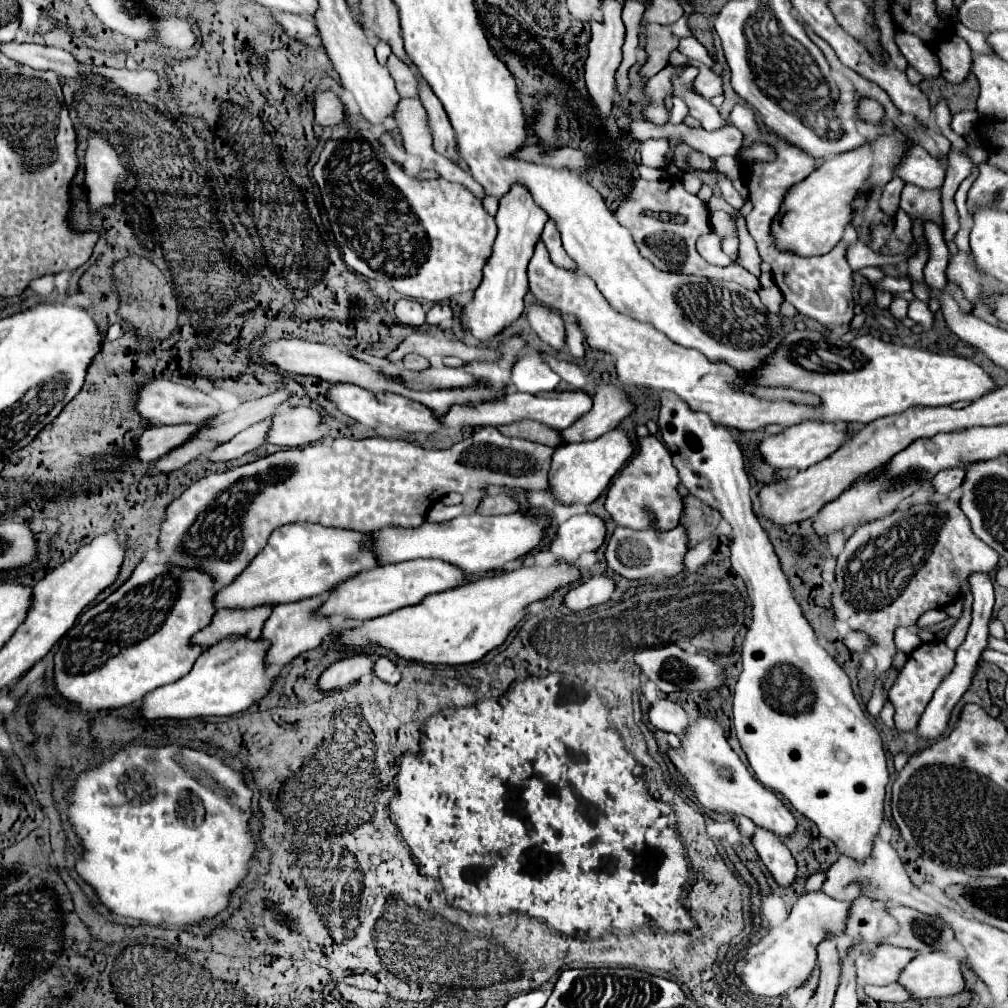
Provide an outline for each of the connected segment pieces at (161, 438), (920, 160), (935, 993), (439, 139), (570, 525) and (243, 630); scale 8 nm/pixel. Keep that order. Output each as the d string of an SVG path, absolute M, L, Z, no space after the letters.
M177 424L177 426L151 426L151 428L145 428L141 438L137 440L137 458L143 460L143 462L149 462L149 460L157 460L165 454L169 454L171 450L183 446L185 442L189 442L201 428L205 426L197 426L197 424Z
M909 146L905 160L901 160L901 168L897 168L897 176L923 190L937 190L945 180L945 166L939 164L925 148Z
M939 950L929 952L929 954L919 954L915 960L911 960L901 974L901 986L905 986L913 998L945 998L945 996L955 996L963 992L965 988L965 978L963 978L963 968L965 960L957 956L947 956Z
M423 78L421 80L421 86L419 86L419 100L425 104L425 110L429 114L429 124L431 124L431 130L433 130L433 140L435 140L435 150L449 158L449 160L457 160L459 154L457 154L457 144L455 144L455 132L453 132L453 126L449 124L449 118L443 110L443 104L437 100L437 96L431 92L429 84L425 84Z
M577 514L559 524L551 550L561 562L575 562L583 552L595 552L607 534L607 522L597 514Z
M255 606L255 608L221 608L213 616L213 622L193 636L193 642L209 648L223 640L227 634L241 634L257 640L261 636L263 624L271 616L273 606Z

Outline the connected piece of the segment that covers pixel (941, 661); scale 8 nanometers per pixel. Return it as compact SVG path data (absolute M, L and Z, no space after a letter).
M931 640L927 644L921 644L919 648L915 648L909 654L907 664L897 674L895 682L889 688L889 700L895 706L895 728L899 728L899 730L917 728L917 722L919 722L925 706L929 704L933 692L937 690L937 684L941 684L941 680L945 678L945 672L953 670L953 664L955 664L955 652L949 650L945 646L945 642L941 642L941 640Z

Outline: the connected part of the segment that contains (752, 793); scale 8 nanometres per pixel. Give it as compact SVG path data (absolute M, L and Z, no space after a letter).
M699 716L691 722L691 728L683 740L683 750L671 750L669 758L681 772L683 780L695 790L697 800L715 812L737 812L749 816L757 826L777 832L781 838L795 830L795 818L785 804L747 770L737 752L729 746L723 728L707 716Z

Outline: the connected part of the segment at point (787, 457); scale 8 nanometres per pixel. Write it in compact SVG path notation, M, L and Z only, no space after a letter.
M807 420L807 422L801 422L797 426L785 428L777 436L763 438L763 442L759 444L759 450L763 454L763 460L767 464L771 464L773 468L797 468L797 470L805 470L805 468L809 468L809 466L813 466L813 464L829 458L847 440L849 440L847 426L837 428L831 422L825 424L825 422L817 422L817 420Z

